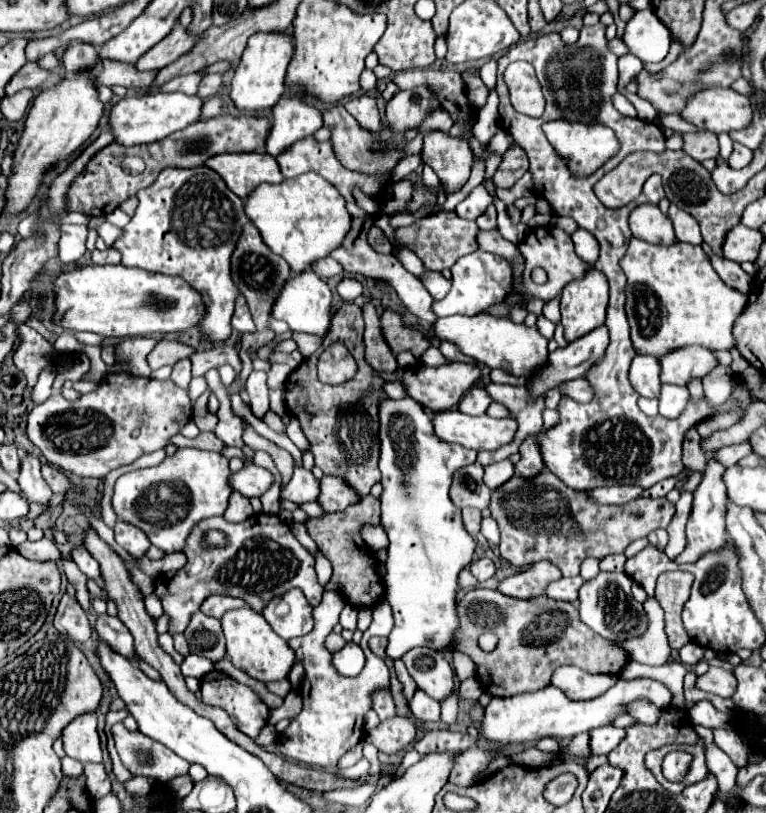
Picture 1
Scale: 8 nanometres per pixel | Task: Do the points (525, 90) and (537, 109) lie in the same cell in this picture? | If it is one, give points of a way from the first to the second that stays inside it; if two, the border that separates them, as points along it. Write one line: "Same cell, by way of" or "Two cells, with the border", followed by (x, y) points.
Same cell, by way of (526, 103)

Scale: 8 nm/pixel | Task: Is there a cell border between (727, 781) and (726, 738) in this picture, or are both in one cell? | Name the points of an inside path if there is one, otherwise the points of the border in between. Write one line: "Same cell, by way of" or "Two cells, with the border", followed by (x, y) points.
Two cells, with the border (713, 730), (714, 741), (717, 746), (726, 752), (739, 768)

